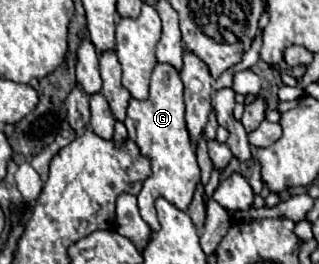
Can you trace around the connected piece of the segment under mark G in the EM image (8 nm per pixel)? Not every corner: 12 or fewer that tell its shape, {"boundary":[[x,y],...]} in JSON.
{"boundary":[[156,64],[150,98],[130,100],[124,126],[152,174],[138,208],[188,208],[200,182],[184,124],[182,80]]}

